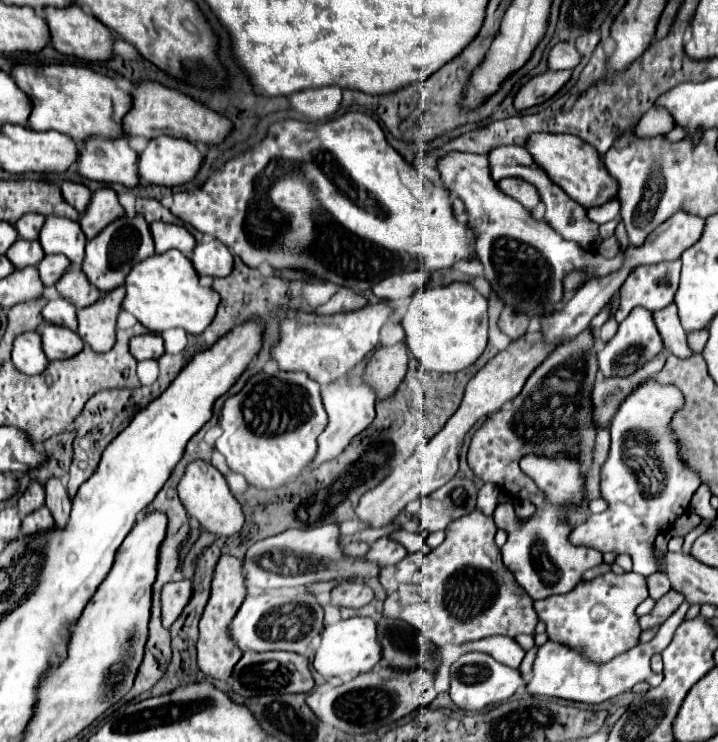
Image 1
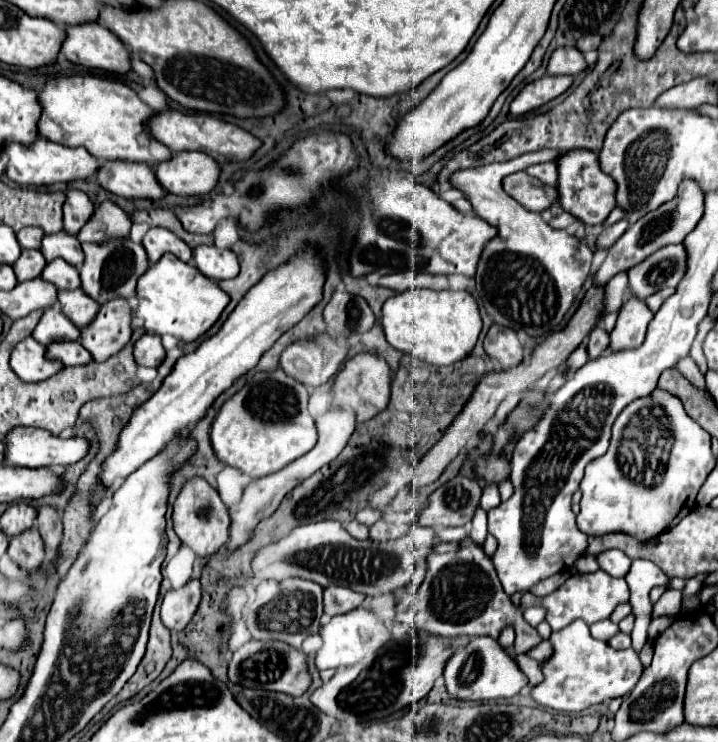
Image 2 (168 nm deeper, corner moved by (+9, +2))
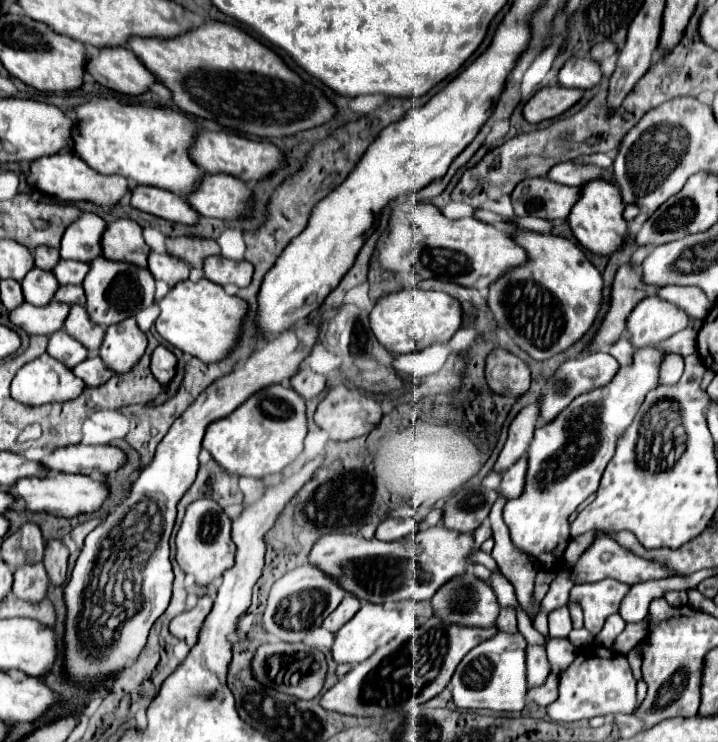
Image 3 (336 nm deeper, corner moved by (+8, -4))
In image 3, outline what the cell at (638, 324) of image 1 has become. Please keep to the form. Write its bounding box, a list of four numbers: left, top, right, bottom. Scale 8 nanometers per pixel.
[626,296,686,348]

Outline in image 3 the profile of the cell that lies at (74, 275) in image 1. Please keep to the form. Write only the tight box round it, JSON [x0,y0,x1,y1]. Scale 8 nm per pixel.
[64,304,104,354]

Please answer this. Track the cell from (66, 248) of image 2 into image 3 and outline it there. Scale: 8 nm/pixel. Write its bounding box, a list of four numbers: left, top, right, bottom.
[52,258,90,284]

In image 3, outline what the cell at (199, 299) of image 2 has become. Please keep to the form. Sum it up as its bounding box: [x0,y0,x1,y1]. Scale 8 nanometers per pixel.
[156,278,248,362]

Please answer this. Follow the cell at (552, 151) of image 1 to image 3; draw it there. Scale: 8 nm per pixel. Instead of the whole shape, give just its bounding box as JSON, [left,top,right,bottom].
[568,178,626,256]

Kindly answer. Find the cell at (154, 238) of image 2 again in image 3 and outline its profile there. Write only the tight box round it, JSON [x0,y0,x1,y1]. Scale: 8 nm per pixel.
[148,250,190,286]

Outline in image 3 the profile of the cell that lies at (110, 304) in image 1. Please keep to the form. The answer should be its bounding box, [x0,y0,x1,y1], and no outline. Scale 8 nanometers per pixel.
[98,318,146,374]

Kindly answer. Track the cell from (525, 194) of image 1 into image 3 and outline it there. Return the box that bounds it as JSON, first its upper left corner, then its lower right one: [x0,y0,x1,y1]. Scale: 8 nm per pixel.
[510,178,580,220]

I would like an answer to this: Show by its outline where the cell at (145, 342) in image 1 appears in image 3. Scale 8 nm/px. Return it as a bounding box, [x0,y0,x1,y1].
[150,346,176,386]

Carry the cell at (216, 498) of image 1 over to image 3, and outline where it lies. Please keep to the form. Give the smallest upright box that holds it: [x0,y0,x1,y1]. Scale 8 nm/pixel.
[176,500,236,586]

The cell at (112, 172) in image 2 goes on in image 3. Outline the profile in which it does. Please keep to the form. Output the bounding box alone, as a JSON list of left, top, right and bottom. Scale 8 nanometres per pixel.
[130,186,198,224]

